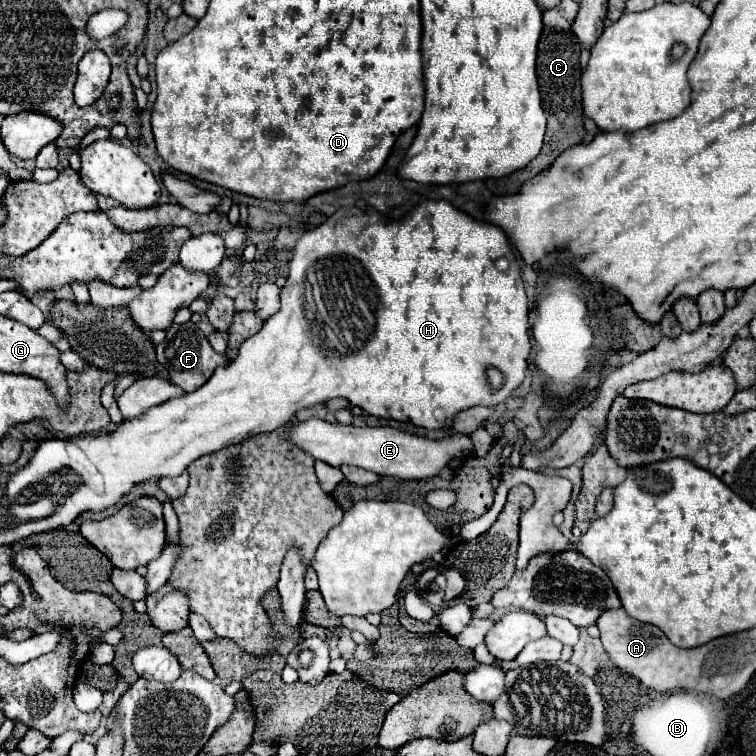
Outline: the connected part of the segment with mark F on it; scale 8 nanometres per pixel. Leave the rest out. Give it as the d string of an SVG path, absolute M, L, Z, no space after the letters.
M193 322L171 324L167 328L165 340L155 350L157 350L157 360L163 364L163 368L167 368L167 372L171 376L171 382L177 384L179 388L183 388L185 392L195 392L197 388L201 388L211 378L211 374L213 374L215 368L229 364L227 356L217 354L209 346L209 342L203 336L203 332L199 330L199 326L193 324Z

